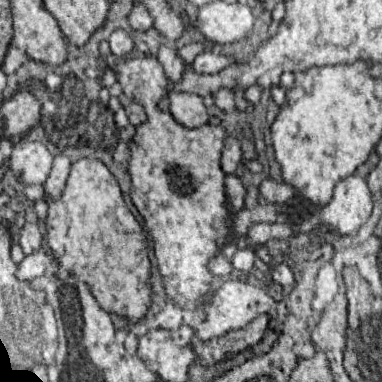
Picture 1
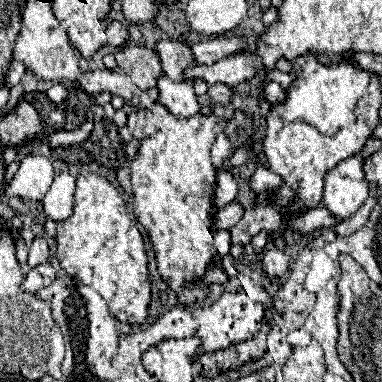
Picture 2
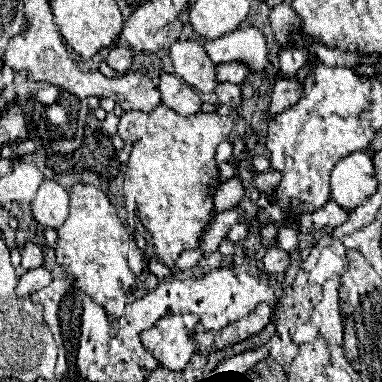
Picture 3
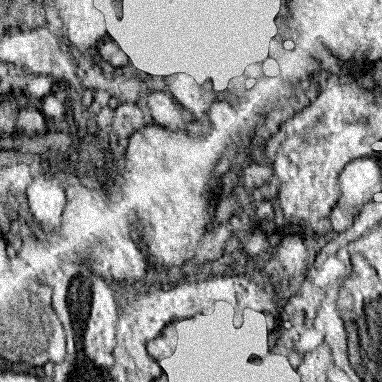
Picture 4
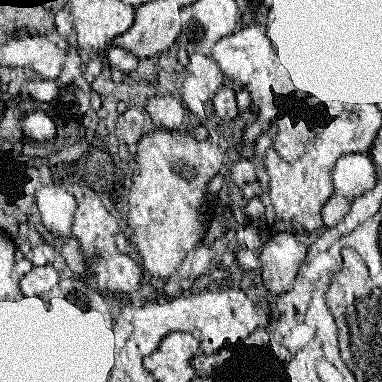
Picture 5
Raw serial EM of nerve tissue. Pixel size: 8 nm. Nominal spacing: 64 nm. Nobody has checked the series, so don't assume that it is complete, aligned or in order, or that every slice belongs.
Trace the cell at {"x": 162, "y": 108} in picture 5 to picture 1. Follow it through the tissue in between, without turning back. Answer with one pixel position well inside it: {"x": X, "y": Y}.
{"x": 189, "y": 111}

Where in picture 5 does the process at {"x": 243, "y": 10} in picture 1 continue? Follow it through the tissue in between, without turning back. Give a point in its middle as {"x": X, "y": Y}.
{"x": 198, "y": 27}

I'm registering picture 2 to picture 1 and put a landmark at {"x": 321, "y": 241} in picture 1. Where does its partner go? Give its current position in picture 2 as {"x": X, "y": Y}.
{"x": 316, "y": 230}

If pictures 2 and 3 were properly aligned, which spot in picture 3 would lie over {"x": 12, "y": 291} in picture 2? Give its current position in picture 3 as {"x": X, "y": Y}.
{"x": 5, "y": 293}

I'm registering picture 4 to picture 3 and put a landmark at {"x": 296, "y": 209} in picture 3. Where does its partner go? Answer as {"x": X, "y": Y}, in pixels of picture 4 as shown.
{"x": 300, "y": 217}

